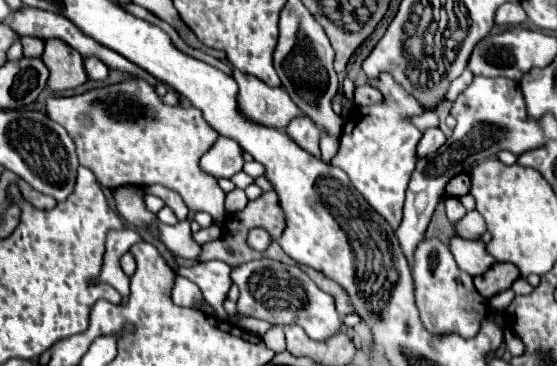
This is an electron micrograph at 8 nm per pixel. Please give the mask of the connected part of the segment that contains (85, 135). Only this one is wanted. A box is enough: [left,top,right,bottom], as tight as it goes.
[46,79,226,223]

